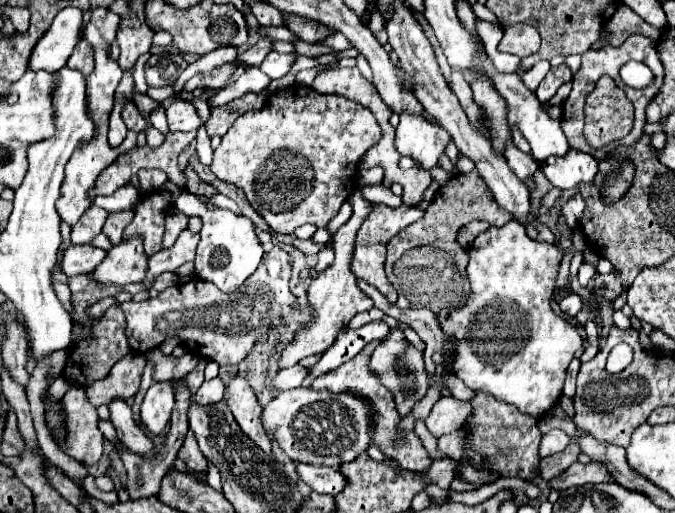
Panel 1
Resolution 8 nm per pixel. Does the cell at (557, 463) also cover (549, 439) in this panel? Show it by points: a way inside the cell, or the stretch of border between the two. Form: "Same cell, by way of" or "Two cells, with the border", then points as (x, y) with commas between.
Two cells, with the border (542, 458), (546, 458), (547, 456), (552, 456), (553, 454), (564, 452), (565, 448), (568, 448), (570, 446), (572, 437)

